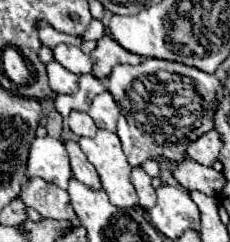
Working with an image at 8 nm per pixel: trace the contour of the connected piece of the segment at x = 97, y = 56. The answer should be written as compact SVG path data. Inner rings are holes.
M104 34L104 38L98 40L98 46L94 52L90 52L92 64L94 64L94 76L98 76L100 80L108 78L112 68L118 64L140 64L146 58L140 58L138 54L132 54L128 50L124 50L110 34Z

